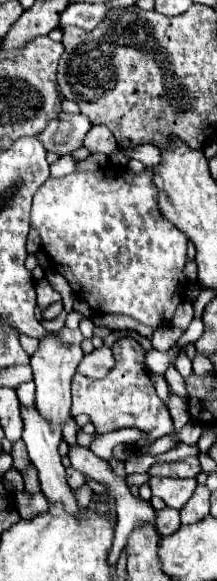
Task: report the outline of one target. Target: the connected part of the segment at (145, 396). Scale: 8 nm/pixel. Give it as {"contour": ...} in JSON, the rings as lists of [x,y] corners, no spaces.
{"contour":[[[119,338],[113,344],[113,354],[115,354],[115,366],[109,370],[105,378],[93,380],[79,372],[73,376],[73,384],[71,384],[73,416],[87,414],[95,424],[95,430],[101,434],[121,430],[121,428],[139,428],[149,434],[151,438],[149,442],[165,434],[171,434],[173,426],[171,426],[169,410],[155,394],[153,382],[143,366],[145,350],[133,338]]]}

